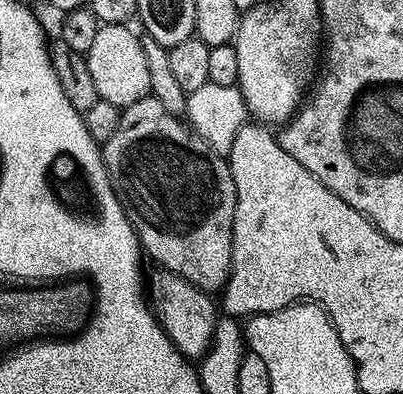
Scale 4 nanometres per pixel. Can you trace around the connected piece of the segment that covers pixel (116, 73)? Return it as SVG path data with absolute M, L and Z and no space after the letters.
M120 23L99 26L92 41L92 49L88 49L85 56L88 73L92 73L92 82L96 84L98 97L104 101L112 101L112 105L120 109L151 94L147 58L144 57L138 35L130 32L130 29L129 26Z

